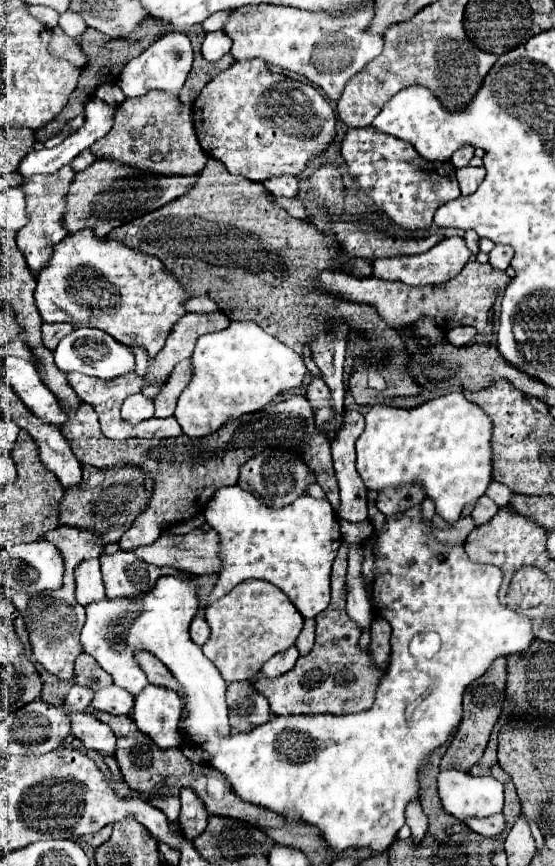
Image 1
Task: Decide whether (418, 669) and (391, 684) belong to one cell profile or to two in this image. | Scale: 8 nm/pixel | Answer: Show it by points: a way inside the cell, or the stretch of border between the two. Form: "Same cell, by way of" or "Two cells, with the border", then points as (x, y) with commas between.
Same cell, by way of (404, 678)

